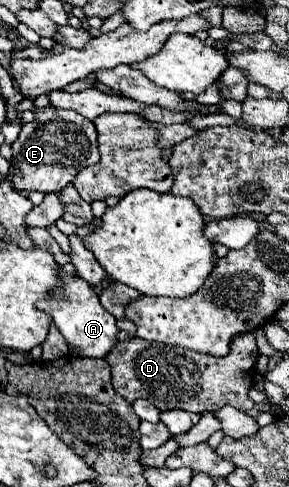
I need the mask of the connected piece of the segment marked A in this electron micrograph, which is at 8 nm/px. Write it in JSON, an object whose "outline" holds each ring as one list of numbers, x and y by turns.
{"outline":[[62,273,64,289,54,295,54,299,38,303,38,309,52,315,52,321,64,335,70,351,74,351,78,357,106,357,112,347,118,343,118,325,114,315,110,315,98,301,96,291,80,277,72,277]]}

